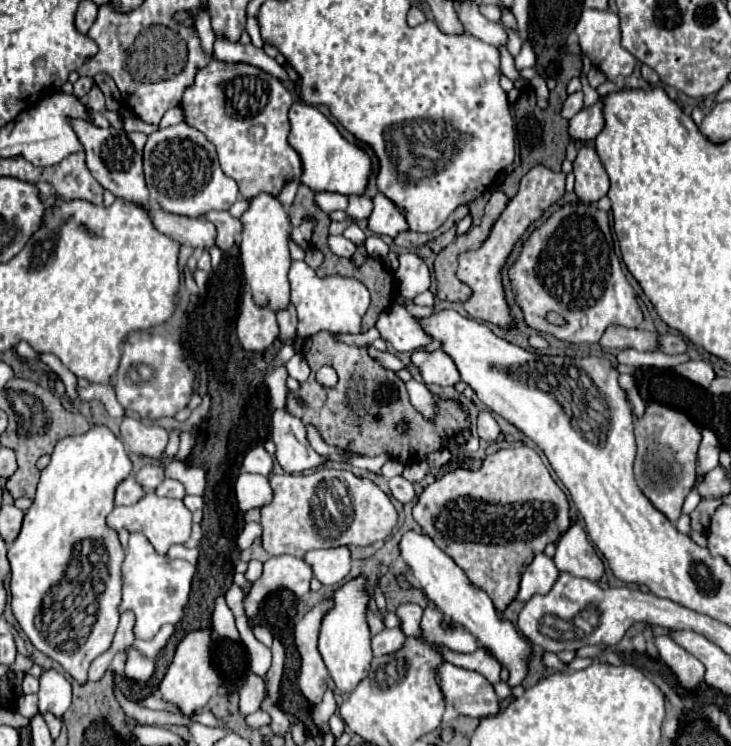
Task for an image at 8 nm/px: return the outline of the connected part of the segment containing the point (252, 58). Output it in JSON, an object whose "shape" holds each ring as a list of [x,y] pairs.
{"shape":[[[216,35],[214,55],[216,55],[216,59],[220,59],[224,63],[248,63],[248,65],[254,65],[254,67],[264,69],[266,73],[270,73],[270,75],[274,75],[274,77],[278,77],[282,81],[288,79],[284,67],[280,67],[272,57],[268,57],[264,53],[264,49],[258,49],[252,43],[250,45],[232,43],[226,37]]]}

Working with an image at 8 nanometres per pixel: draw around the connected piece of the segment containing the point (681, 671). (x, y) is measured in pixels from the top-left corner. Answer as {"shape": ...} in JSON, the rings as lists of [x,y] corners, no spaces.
{"shape":[[[660,633],[654,637],[654,645],[660,651],[660,659],[676,673],[680,683],[686,689],[694,689],[704,679],[704,665],[682,645],[678,645],[668,633]]]}

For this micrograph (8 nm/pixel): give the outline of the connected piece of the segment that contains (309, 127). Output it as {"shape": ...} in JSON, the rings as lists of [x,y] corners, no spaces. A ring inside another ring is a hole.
{"shape":[[[294,103],[290,109],[290,137],[288,143],[300,155],[302,161],[302,175],[300,183],[314,189],[314,193],[330,191],[340,195],[364,195],[368,179],[372,175],[372,159],[370,155],[346,141],[334,123],[326,115],[322,115],[316,107],[306,107],[304,103]]]}

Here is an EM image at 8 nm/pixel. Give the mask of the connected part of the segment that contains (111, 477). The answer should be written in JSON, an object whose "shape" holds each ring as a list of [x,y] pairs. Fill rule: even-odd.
{"shape":[[[96,423],[84,435],[62,437],[54,447],[54,453],[50,457],[48,467],[40,475],[34,505],[24,515],[22,531],[16,537],[16,541],[12,545],[8,545],[8,561],[10,561],[10,567],[14,569],[14,577],[10,581],[12,611],[14,611],[20,627],[24,629],[24,633],[28,635],[28,639],[32,641],[32,645],[38,651],[42,651],[48,657],[52,657],[54,661],[58,661],[80,685],[84,685],[88,681],[86,673],[88,673],[90,663],[100,653],[110,649],[112,637],[114,637],[116,627],[118,627],[118,617],[120,617],[118,615],[118,605],[120,605],[120,599],[122,599],[122,591],[120,591],[122,589],[122,577],[120,577],[122,545],[118,541],[118,533],[106,525],[106,517],[114,509],[114,491],[116,491],[116,487],[130,473],[132,473],[132,461],[130,461],[126,449],[124,449],[124,443],[106,425]],[[84,539],[98,541],[100,545],[104,545],[104,549],[108,553],[108,563],[106,563],[108,581],[102,583],[102,591],[96,595],[96,601],[92,601],[92,607],[86,609],[86,617],[82,617],[78,613],[78,609],[70,609],[70,607],[62,607],[60,615],[44,615],[42,613],[44,611],[44,595],[50,593],[52,587],[62,581],[62,577],[68,571],[70,559],[72,559],[74,545],[84,541]]]}

